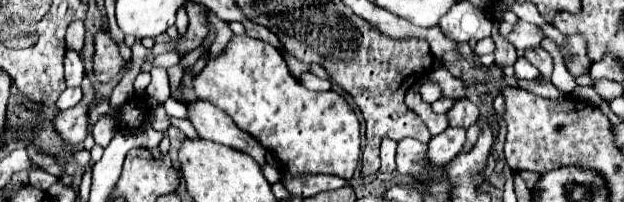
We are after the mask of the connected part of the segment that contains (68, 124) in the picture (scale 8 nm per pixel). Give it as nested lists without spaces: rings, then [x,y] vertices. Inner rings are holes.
[[[84,75],[84,79],[82,79],[82,85],[80,85],[80,87],[82,87],[82,93],[84,93],[82,101],[80,101],[78,105],[74,105],[72,109],[62,111],[62,113],[54,119],[56,129],[60,131],[60,135],[62,135],[64,139],[72,141],[72,143],[80,143],[80,141],[86,139],[88,109],[90,109],[90,105],[92,105],[94,99],[96,99],[96,91],[94,91],[94,87],[92,87],[92,83],[90,83],[90,79],[88,79],[86,75]]]

